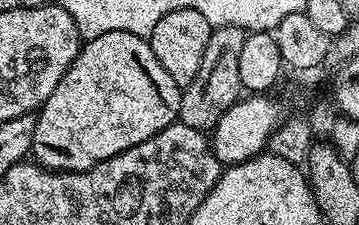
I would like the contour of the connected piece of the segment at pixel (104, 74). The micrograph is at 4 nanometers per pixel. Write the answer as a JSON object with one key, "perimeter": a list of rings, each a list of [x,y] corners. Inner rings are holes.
{"perimeter":[[[103,32],[103,36],[95,36],[95,40],[82,45],[79,56],[75,56],[71,68],[67,68],[63,80],[55,84],[55,92],[51,92],[40,110],[36,111],[32,161],[46,170],[58,172],[89,170],[95,164],[127,148],[143,144],[143,140],[155,136],[172,122],[178,121],[181,91],[182,87],[171,80],[171,76],[163,69],[163,64],[155,60],[155,52],[151,52],[146,39],[131,32]]]}

